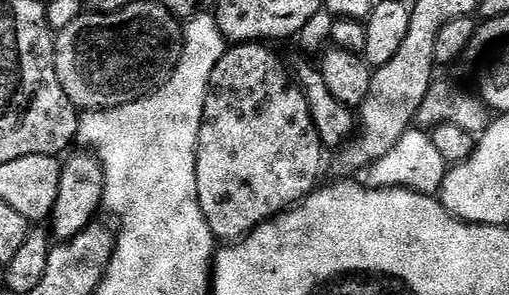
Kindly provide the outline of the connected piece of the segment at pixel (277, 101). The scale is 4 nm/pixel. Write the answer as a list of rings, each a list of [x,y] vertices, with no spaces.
[[[244,42],[242,44],[235,44],[228,49],[226,54],[221,56],[221,60],[217,60],[217,68],[213,68],[213,76],[209,76],[209,84],[207,85],[207,95],[205,96],[205,112],[203,113],[203,123],[199,129],[199,135],[197,136],[197,148],[195,149],[195,163],[197,164],[197,200],[201,204],[201,212],[205,216],[205,220],[209,224],[209,228],[213,232],[213,236],[216,240],[223,244],[234,244],[239,241],[240,238],[247,237],[251,231],[256,230],[262,222],[267,221],[268,218],[276,218],[278,214],[283,214],[286,210],[290,210],[292,206],[298,206],[303,199],[307,198],[317,189],[320,185],[321,179],[319,179],[319,173],[323,170],[323,154],[325,154],[325,147],[321,140],[321,136],[318,135],[317,128],[314,127],[314,122],[310,116],[309,104],[306,102],[306,96],[303,95],[302,90],[288,77],[287,68],[284,59],[278,58],[273,51],[270,50],[270,45],[260,44],[257,42]]]

